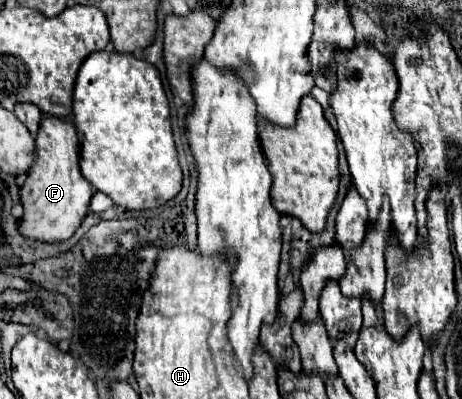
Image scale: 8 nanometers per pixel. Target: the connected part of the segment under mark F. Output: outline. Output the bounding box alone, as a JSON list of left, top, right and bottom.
[17,114,93,244]

